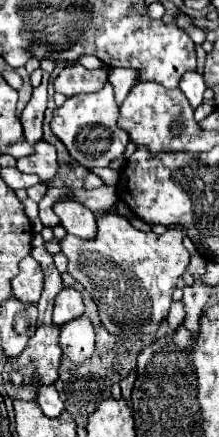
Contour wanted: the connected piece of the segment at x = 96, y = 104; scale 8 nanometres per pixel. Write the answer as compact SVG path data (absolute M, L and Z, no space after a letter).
M107 81L99 93L83 93L79 97L67 99L61 107L53 111L51 131L65 143L69 155L85 167L107 167L113 159L121 157L125 145L129 143L127 133L117 125L119 105L115 103L113 85Z

